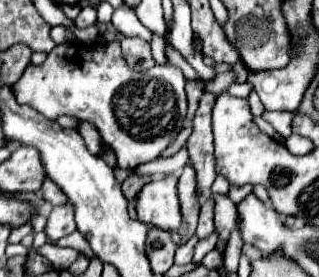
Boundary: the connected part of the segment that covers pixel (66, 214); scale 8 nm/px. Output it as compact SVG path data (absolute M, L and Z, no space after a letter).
M64 203L60 207L54 207L52 213L48 215L48 223L46 223L46 235L48 241L56 241L68 233L76 231L76 223L72 217L72 203Z

